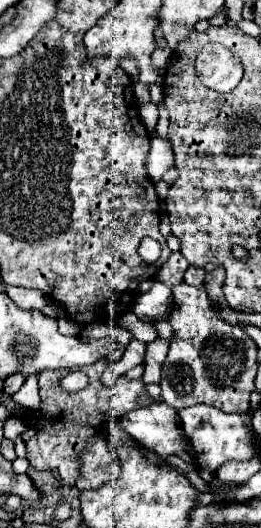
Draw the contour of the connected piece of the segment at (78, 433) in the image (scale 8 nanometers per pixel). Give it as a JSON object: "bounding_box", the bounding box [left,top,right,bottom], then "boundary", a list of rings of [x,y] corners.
{"bounding_box":[27,359,145,485],"boundary":[[[105,359],[89,367],[81,367],[81,371],[89,377],[89,385],[77,393],[63,392],[63,387],[59,385],[61,377],[68,374],[68,369],[50,370],[50,373],[41,373],[39,377],[39,393],[41,393],[43,407],[37,413],[29,413],[27,421],[37,419],[41,423],[33,423],[37,435],[27,443],[27,461],[39,471],[45,469],[61,471],[61,479],[65,485],[75,485],[77,481],[77,473],[81,467],[77,463],[77,453],[81,453],[85,441],[93,437],[101,425],[117,421],[125,413],[133,411],[137,407],[137,397],[145,391],[145,383],[141,379],[129,381],[125,377],[119,377],[113,389],[103,385],[99,377],[107,371],[107,367],[109,363]]]}

